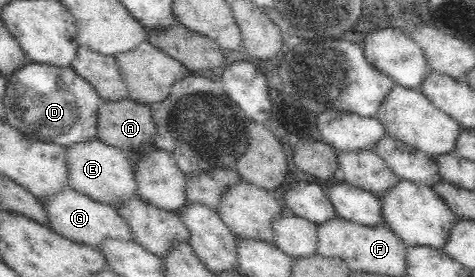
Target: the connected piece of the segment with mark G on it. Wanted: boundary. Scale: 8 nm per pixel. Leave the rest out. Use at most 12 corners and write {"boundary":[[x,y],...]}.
{"boundary":[[69,187],[45,203],[49,227],[86,247],[135,243],[117,208]]}

